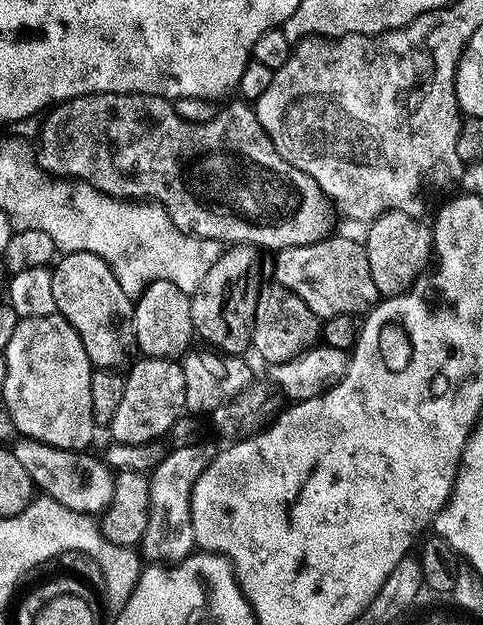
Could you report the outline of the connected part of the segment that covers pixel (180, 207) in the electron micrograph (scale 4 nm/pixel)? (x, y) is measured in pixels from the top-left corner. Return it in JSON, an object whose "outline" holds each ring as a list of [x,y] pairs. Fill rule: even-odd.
{"outline":[[[124,93],[81,95],[49,108],[48,114],[45,116],[45,118],[47,117],[46,121],[44,119],[40,125],[40,138],[36,143],[36,158],[39,165],[45,171],[49,171],[51,175],[55,177],[69,176],[72,179],[80,179],[84,183],[91,183],[96,190],[103,191],[106,195],[113,195],[115,199],[131,200],[133,197],[145,197],[147,200],[159,203],[181,231],[186,231],[189,235],[198,235],[201,239],[214,239],[223,245],[249,245],[259,249],[267,247],[270,253],[277,253],[286,247],[303,247],[327,238],[335,230],[333,227],[336,211],[330,198],[322,192],[316,181],[312,181],[312,177],[308,177],[308,173],[288,165],[288,161],[284,161],[284,157],[280,157],[280,153],[276,153],[276,145],[272,145],[268,133],[264,133],[253,106],[246,101],[237,102],[227,102],[225,104],[227,107],[223,111],[221,108],[215,113],[212,121],[193,123],[192,121],[184,121],[184,117],[180,117],[176,113],[173,102],[159,95],[125,95]]]}

